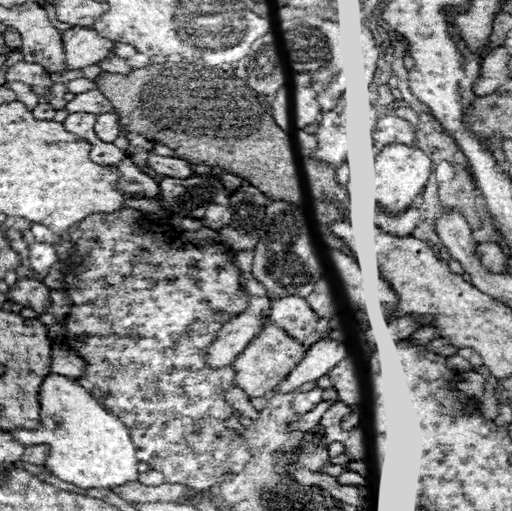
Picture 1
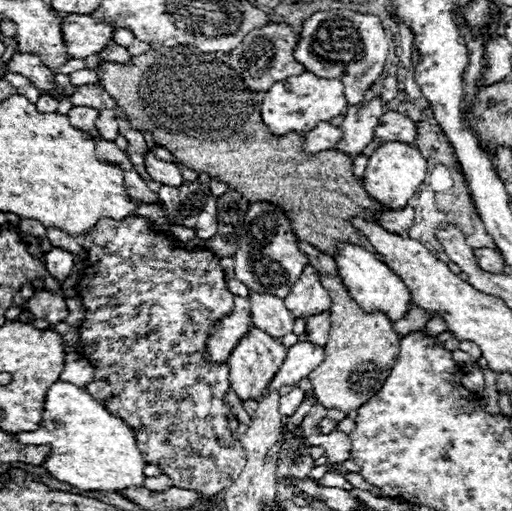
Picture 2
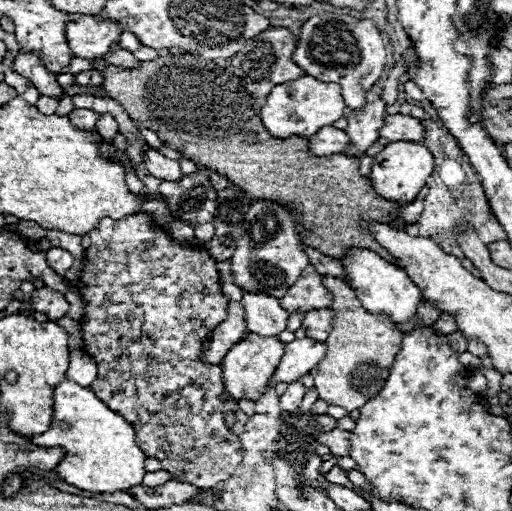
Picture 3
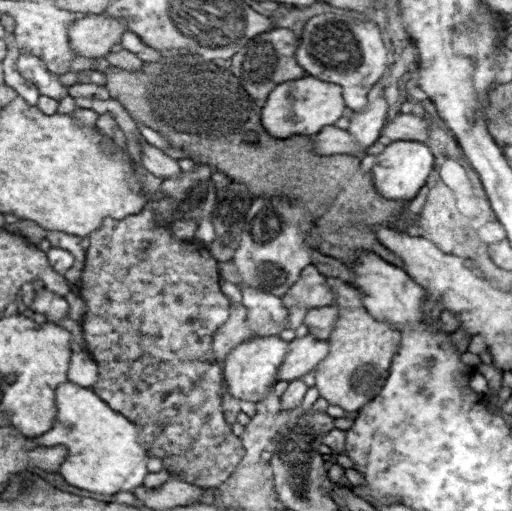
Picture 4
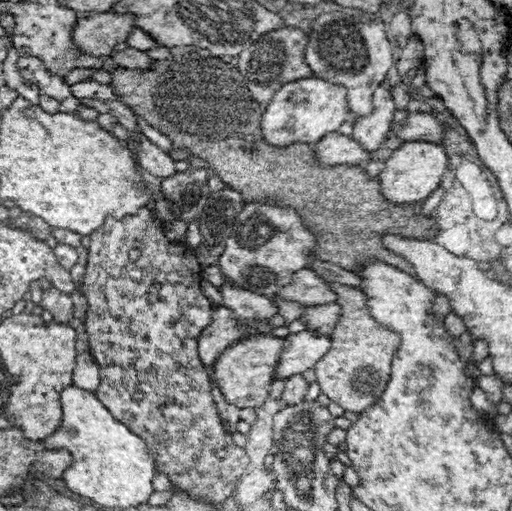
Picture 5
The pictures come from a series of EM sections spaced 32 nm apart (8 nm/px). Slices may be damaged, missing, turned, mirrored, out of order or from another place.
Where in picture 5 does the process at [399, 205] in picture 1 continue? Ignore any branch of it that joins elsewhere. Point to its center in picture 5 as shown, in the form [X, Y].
[414, 173]

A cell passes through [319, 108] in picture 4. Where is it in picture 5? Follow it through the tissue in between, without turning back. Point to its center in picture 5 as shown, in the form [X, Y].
[307, 110]

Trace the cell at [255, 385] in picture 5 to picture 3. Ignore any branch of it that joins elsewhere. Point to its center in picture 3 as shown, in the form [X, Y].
[247, 371]

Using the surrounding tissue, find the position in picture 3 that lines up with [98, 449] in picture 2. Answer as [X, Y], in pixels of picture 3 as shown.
[103, 449]

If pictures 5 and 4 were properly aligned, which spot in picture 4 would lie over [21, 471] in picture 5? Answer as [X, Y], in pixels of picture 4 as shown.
[20, 467]

